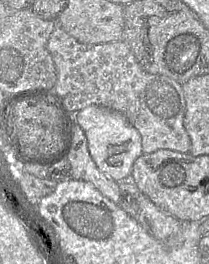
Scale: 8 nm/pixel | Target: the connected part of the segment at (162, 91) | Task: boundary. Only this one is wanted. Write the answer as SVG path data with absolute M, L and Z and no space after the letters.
M56 22L47 49L57 71L57 81L52 90L68 111L77 113L89 105L118 111L139 131L143 153L159 149L190 152L191 140L184 127L186 103L182 84L167 76L145 71L124 41L83 44Z

